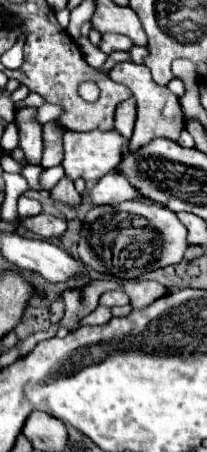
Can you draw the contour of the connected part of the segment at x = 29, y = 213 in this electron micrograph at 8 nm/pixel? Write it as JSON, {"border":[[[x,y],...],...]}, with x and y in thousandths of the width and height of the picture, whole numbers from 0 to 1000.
{"border":[[[121,431],[92,436],[92,480],[121,485],[121,480],[159,480],[159,476],[188,476],[198,471],[198,449],[169,445],[169,440],[140,440]]]}

